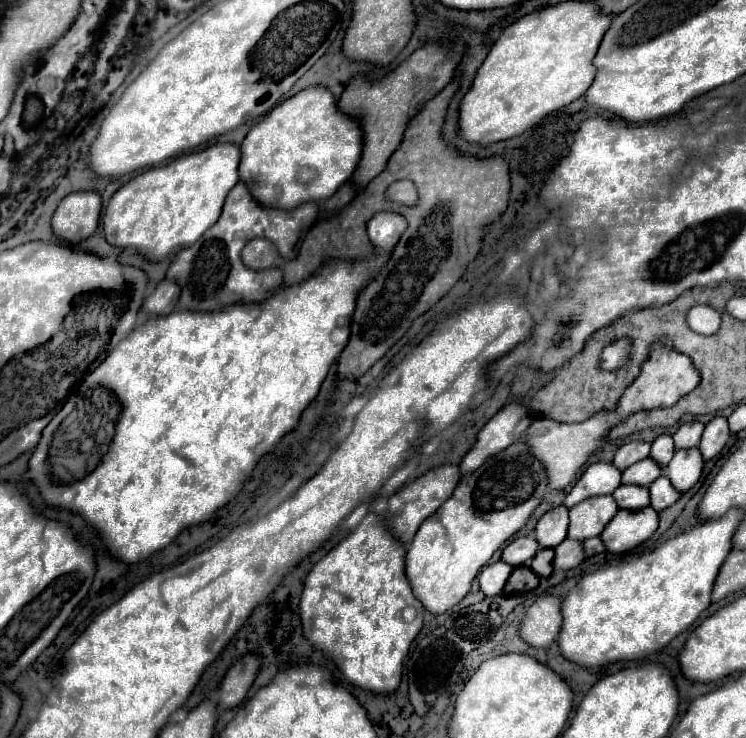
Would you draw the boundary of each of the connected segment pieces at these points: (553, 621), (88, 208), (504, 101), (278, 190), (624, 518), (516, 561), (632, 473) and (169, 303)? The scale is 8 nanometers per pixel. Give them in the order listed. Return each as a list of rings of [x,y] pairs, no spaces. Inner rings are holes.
[[[540,595],[524,613],[518,635],[534,649],[546,649],[556,641],[560,631],[560,603],[562,597]]]
[[[76,191],[62,199],[52,215],[52,231],[66,243],[78,243],[92,237],[98,229],[100,195],[96,191]]]
[[[564,1],[508,25],[460,101],[460,137],[488,147],[522,135],[548,113],[582,97],[594,81],[592,59],[610,21],[610,17],[596,13],[594,1]]]
[[[310,87],[286,99],[250,129],[242,143],[238,173],[256,203],[264,203],[270,209],[292,209],[304,201],[318,203],[332,197],[356,171],[360,153],[362,129],[358,129],[358,121],[338,113],[328,89]],[[306,165],[318,169],[318,179],[310,185],[296,181],[296,173]]]
[[[652,507],[638,511],[620,509],[600,535],[610,553],[626,553],[648,541],[658,529],[658,513]]]
[[[526,535],[526,537],[518,537],[514,539],[510,545],[504,547],[502,551],[502,561],[512,565],[512,567],[520,567],[524,563],[528,563],[538,551],[538,543],[532,535]]]
[[[648,457],[644,461],[630,465],[626,471],[622,471],[622,485],[644,485],[644,487],[648,487],[660,475],[662,475],[662,467],[654,459]]]
[[[164,279],[156,287],[156,291],[142,303],[142,311],[144,313],[148,311],[148,315],[156,315],[156,317],[168,315],[174,311],[178,297],[180,297],[180,287],[176,287],[176,281]]]

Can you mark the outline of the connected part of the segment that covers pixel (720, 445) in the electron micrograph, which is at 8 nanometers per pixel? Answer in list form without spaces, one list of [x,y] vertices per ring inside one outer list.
[[[714,417],[706,425],[706,429],[704,429],[704,435],[702,435],[702,441],[700,441],[698,449],[700,449],[702,457],[708,461],[708,459],[716,457],[724,449],[724,445],[726,445],[728,439],[730,439],[728,421],[724,417]]]

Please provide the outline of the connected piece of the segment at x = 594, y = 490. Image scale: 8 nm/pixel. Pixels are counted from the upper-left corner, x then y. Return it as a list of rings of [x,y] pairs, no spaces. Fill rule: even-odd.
[[[604,461],[592,463],[576,481],[572,491],[566,495],[564,505],[572,509],[572,505],[578,505],[588,497],[612,495],[618,485],[620,485],[620,471],[612,463],[604,463]]]

